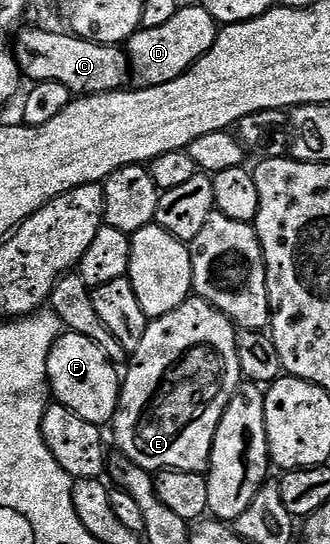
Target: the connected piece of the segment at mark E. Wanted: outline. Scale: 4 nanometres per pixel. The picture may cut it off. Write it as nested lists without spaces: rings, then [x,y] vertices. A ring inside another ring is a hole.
[[[195,295],[189,296],[174,311],[149,320],[142,343],[138,343],[127,362],[128,374],[123,374],[120,386],[120,408],[110,422],[112,433],[116,436],[115,448],[138,467],[149,471],[177,469],[207,474],[218,423],[234,391],[242,384],[237,332],[229,317]]]

